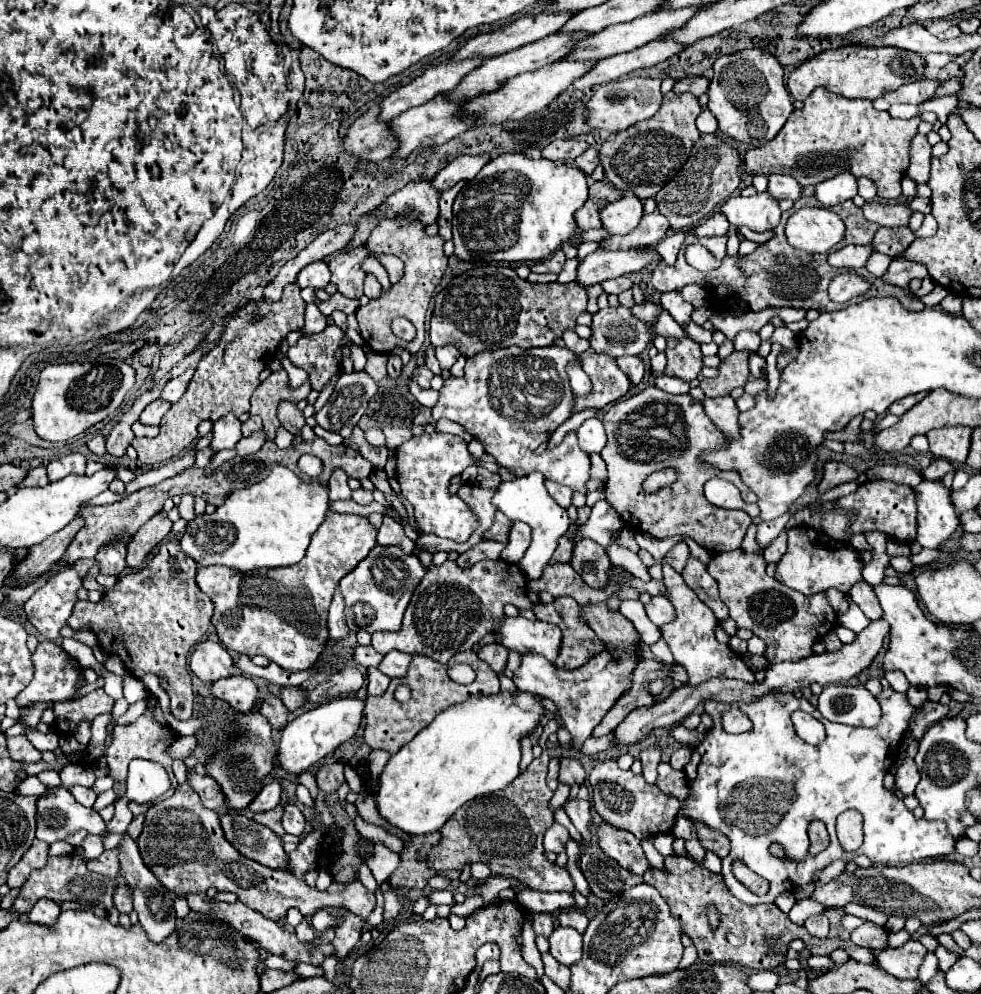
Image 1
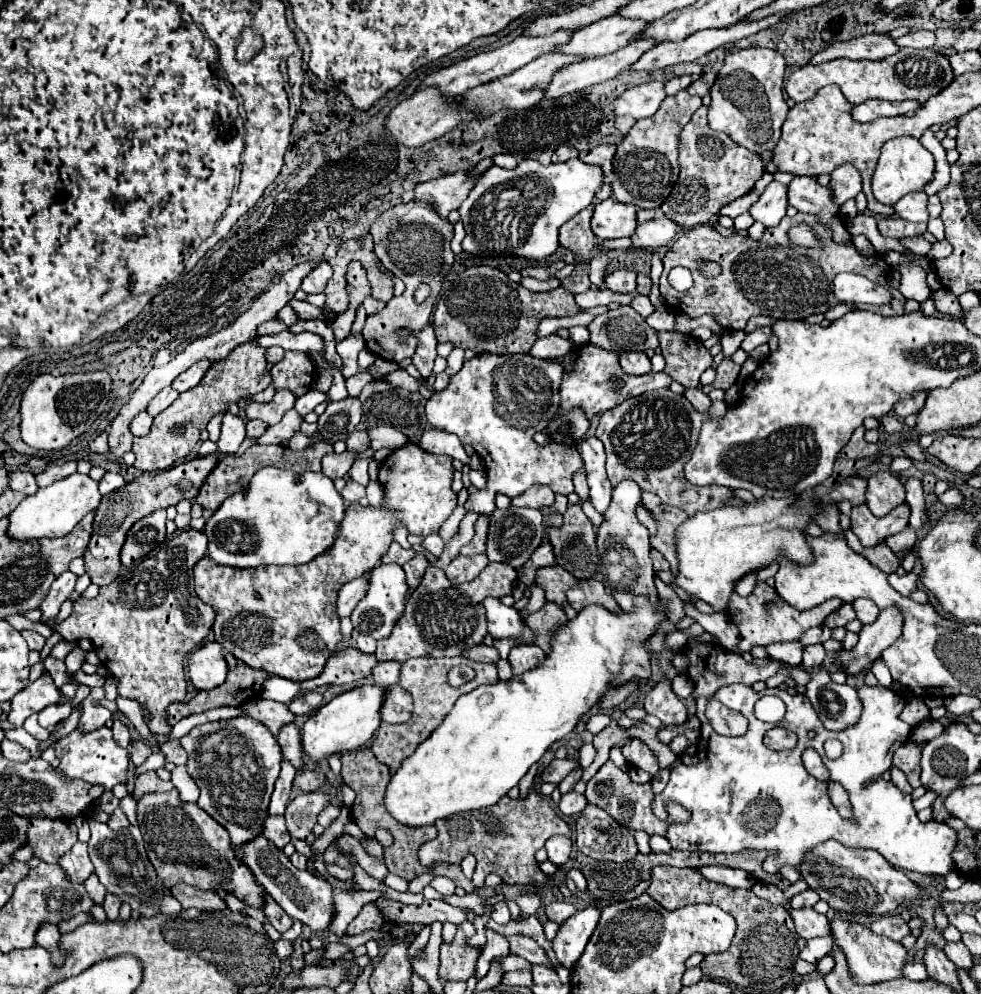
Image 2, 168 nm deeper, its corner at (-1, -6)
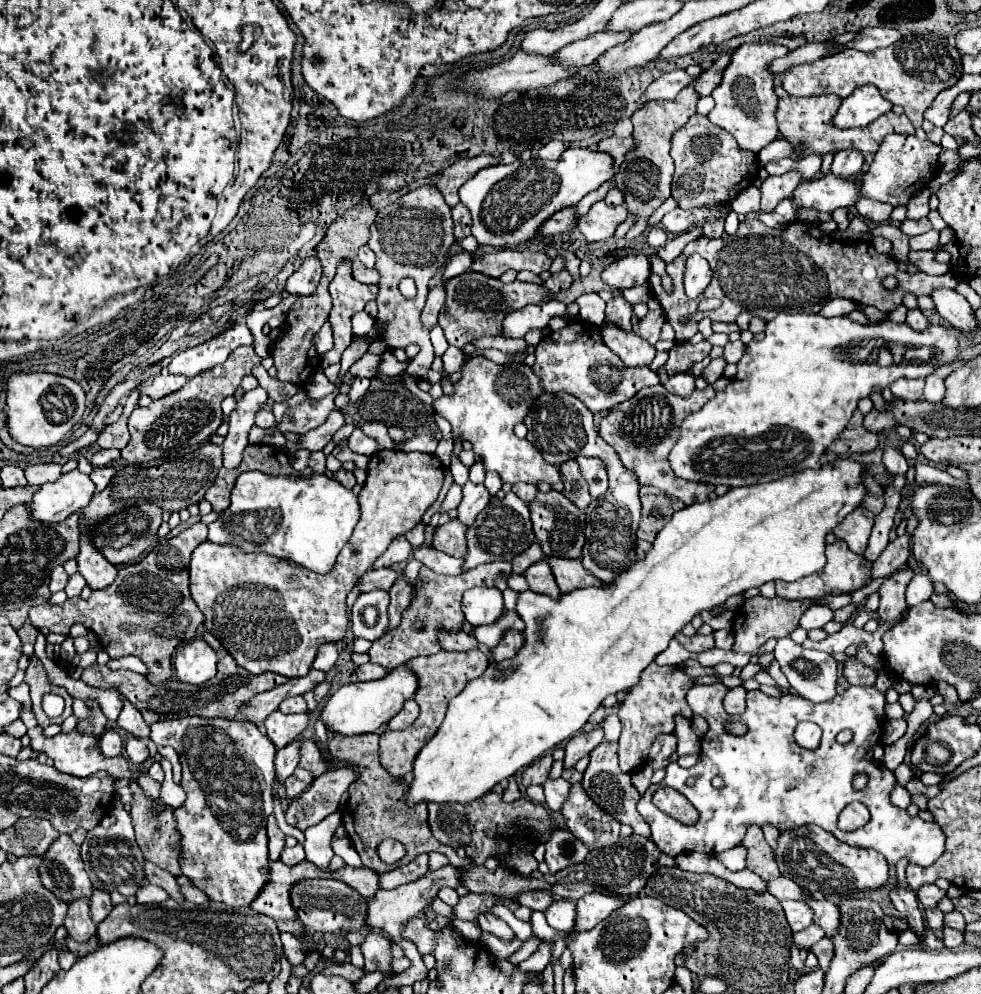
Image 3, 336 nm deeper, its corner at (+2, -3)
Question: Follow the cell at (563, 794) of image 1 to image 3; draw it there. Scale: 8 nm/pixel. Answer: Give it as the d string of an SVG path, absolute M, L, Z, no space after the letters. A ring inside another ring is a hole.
M594 728L590 732L578 734L572 740L568 740L566 744L566 758L564 758L564 768L574 768L574 764L586 756L588 752L592 752L600 742L604 740L604 732L602 728Z

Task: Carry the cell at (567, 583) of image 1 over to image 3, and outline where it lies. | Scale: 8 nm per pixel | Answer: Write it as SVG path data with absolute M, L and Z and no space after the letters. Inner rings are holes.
M544 560L532 564L532 566L524 572L524 578L528 580L532 592L536 592L536 594L546 594L546 596L550 596L552 600L558 600L558 598L560 598L560 588L558 588L558 584L556 584L556 578L554 578L554 574L552 574L552 570L550 570L550 564L546 564Z

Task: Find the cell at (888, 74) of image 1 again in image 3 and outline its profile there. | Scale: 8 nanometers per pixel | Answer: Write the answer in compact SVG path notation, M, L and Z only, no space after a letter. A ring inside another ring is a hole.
M908 34L904 40L888 46L888 50L860 52L860 50L844 50L832 56L826 56L812 64L800 64L790 68L782 76L782 88L792 96L820 96L820 94L838 94L840 98L850 96L862 84L874 84L880 88L882 96L892 104L902 106L908 112L914 128L920 128L924 122L924 112L930 108L934 98L954 86L962 76L960 54L954 46L944 44L944 36L936 34Z

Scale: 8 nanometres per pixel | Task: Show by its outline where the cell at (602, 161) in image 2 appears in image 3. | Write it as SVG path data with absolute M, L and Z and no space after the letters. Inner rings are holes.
M610 136L598 142L598 152L606 152L612 156L614 160L614 168L618 168L624 162L624 154L628 150L634 148L634 140L632 138L618 138L618 136Z

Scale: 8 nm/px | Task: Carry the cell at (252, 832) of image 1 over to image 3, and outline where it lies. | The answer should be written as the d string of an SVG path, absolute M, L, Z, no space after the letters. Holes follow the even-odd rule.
M310 878L310 880L300 880L298 884L292 886L290 890L290 902L298 918L304 922L308 932L356 932L364 926L364 916L366 916L366 898L358 896L356 890L346 886L344 882L336 880L320 880L320 878Z

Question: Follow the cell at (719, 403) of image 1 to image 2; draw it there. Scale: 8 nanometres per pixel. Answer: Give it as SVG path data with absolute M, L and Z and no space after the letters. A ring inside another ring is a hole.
M695 387L695 389L685 389L683 395L685 395L687 401L691 401L691 405L693 405L697 411L707 411L709 405L711 405L711 399L709 399L699 387Z

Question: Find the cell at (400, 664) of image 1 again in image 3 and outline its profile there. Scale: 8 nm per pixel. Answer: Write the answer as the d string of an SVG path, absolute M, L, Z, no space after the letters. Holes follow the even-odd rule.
M368 662L368 664L360 666L360 668L356 668L356 672L358 672L358 680L360 680L360 682L380 680L380 678L384 678L384 676L388 674L386 668L380 668L378 664L372 664L372 662Z

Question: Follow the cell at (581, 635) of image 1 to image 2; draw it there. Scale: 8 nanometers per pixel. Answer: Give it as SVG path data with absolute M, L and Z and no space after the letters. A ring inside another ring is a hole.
M545 603L537 613L527 615L527 625L531 627L531 631L535 631L535 645L543 647L545 653L549 653L549 631L553 631L557 625L565 623L567 617L563 613L563 609L555 603Z

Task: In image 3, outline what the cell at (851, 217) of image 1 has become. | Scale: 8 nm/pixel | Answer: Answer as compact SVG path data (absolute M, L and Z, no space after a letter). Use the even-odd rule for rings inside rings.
M744 220L738 226L738 232L730 236L726 242L718 238L698 238L686 244L684 252L666 266L666 274L672 278L672 292L666 292L660 276L650 276L650 286L654 290L654 298L660 302L666 320L676 330L676 340L686 342L696 334L696 324L702 316L718 322L734 322L740 312L750 312L762 320L772 320L780 312L796 312L796 314L816 314L824 304L832 298L848 298L858 304L876 306L880 312L892 312L904 298L904 294L913 293L917 298L930 293L939 287L955 289L958 281L953 274L932 276L925 273L908 274L896 268L896 260L890 255L876 254L871 242L859 241L856 244L838 244L826 242L824 236L812 232L812 224L806 222L790 222L786 228L768 228L760 220ZM774 242L774 244L772 244ZM690 254L700 254L710 262L714 270L714 278L710 286L704 290L700 298L720 298L722 306L712 312L698 312L698 302L686 298L682 274L684 264ZM824 272L828 278L828 286L824 286ZM886 276L898 276L898 286L888 290L882 286ZM688 316L686 322L682 318Z

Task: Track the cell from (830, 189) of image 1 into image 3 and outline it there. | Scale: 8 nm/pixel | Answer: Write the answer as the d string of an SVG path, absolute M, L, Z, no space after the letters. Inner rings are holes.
M840 150L832 162L832 174L838 178L854 178L860 174L864 158L858 150Z

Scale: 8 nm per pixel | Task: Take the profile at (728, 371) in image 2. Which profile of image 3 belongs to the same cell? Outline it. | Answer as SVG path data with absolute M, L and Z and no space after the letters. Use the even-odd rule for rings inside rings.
M716 358L716 360L712 360L706 368L704 368L704 372L702 372L702 378L708 382L708 384L714 384L722 374L724 374L724 368L726 368L726 360L724 358Z

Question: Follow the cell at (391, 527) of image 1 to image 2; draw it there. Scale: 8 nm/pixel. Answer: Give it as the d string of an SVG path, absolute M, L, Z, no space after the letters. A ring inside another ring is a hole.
M393 541L393 543L391 543L391 547L389 547L389 551L383 555L381 563L397 563L397 565L403 565L403 563L407 563L413 555L415 555L415 551L413 551L413 549L405 551L397 541Z

